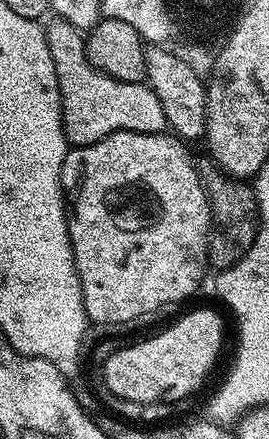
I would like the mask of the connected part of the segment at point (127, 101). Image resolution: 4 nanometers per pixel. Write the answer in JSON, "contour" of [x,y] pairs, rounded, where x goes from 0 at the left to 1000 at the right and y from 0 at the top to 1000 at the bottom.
{"contour":[[[190,41],[182,55],[167,55],[171,87],[178,89],[178,116],[193,128],[193,144],[208,164],[212,198],[223,200],[230,244],[230,278],[245,323],[271,337],[335,333],[379,314],[435,301],[468,303],[599,303],[621,292],[610,248],[584,226],[580,212],[565,210],[539,187],[461,189],[457,182],[424,182],[409,173],[364,164],[327,139],[320,96],[309,73],[268,62],[230,41]]]}

